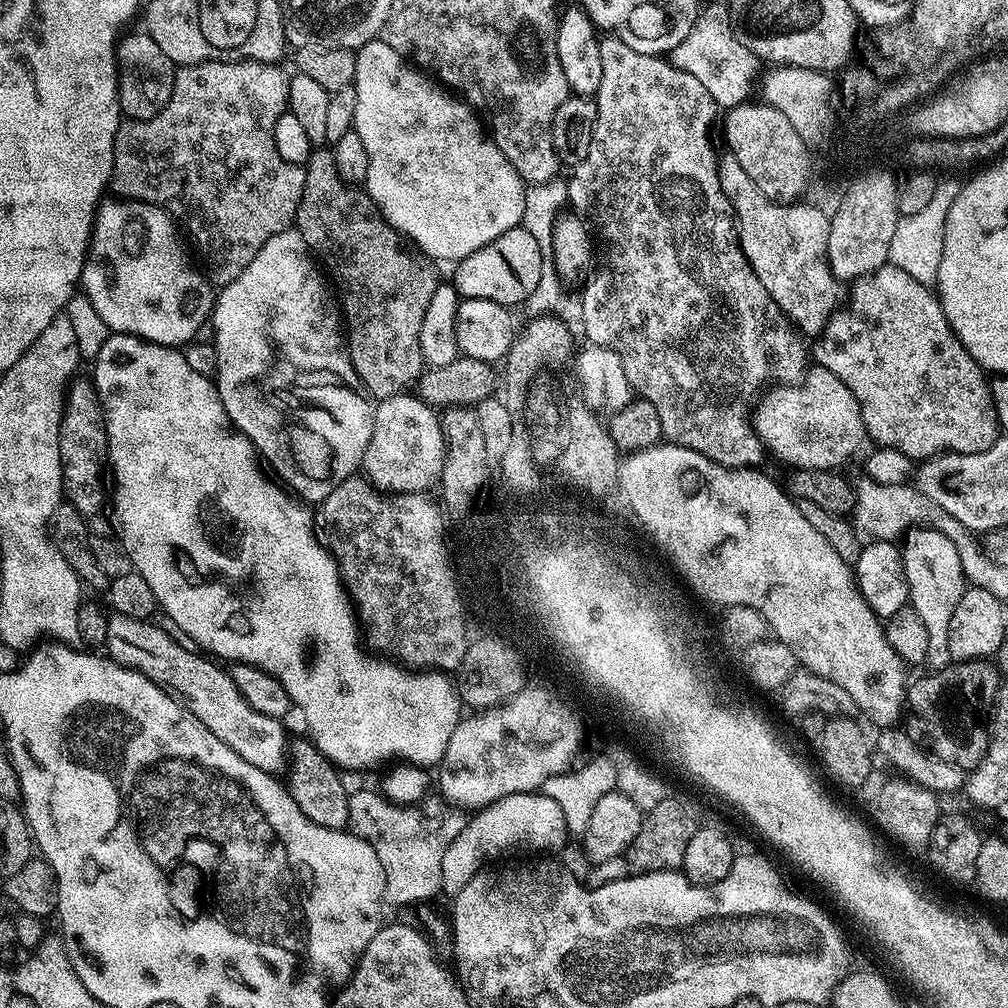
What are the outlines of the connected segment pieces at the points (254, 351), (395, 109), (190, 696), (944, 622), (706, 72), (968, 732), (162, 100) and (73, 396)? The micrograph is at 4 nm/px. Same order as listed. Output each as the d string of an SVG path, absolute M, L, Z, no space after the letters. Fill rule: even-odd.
M289 230L282 234L274 234L274 238L270 238L270 242L266 242L266 246L262 246L262 250L258 250L254 262L250 262L250 266L246 266L246 270L242 270L242 274L238 274L238 278L234 278L219 289L214 300L210 322L216 331L214 383L233 427L255 445L267 463L268 460L272 463L273 470L281 476L279 479L285 485L288 483L287 487L297 497L303 498L305 501L323 502L332 488L337 488L346 477L357 475L358 469L363 465L366 446L370 442L370 434L374 430L374 404L367 395L359 396L352 389L354 386L357 387L358 381L351 358L348 357L347 351L342 350L342 314L338 309L337 297L330 291L322 272L322 277L320 277L319 271L321 272L321 269L312 253L309 252L300 232Z
M383 38L374 39L368 44L362 45L356 52L354 85L357 90L354 130L358 134L358 138L362 138L362 146L366 146L366 158L368 159L366 191L370 199L375 202L376 207L380 209L380 213L384 215L385 220L400 233L401 237L407 238L409 241L412 239L417 244L415 247L425 257L436 262L439 260L462 261L470 254L474 254L474 250L486 246L491 240L498 238L506 230L517 227L523 221L526 182L518 174L518 170L514 170L514 166L510 166L506 154L502 154L502 150L498 150L498 146L486 131L481 117L463 99L457 98L451 91L445 90L431 75L425 74L390 46L386 46Z
M112 614L108 619L108 638L106 652L111 659L118 664L123 664L125 668L131 668L134 672L141 672L147 680L154 682L165 692L171 694L175 699L187 708L218 742L230 746L234 754L238 754L250 766L258 766L258 770L263 772L277 773L278 768L283 767L286 758L286 740L284 744L284 724L279 720L271 720L266 714L254 710L240 694L234 682L229 678L227 671L219 663L213 662L207 655L199 651L191 652L188 648L183 648L170 633L164 628L159 628L151 619L135 620L134 618Z
M913 526L903 537L902 555L910 607L922 618L922 622L926 622L926 632L932 644L932 652L935 657L940 657L944 643L948 641L950 614L954 614L954 606L958 606L958 598L962 598L966 587L958 550L954 542L946 538L946 534L933 528Z
M725 3L710 4L697 13L694 26L670 54L670 62L683 72L694 75L719 107L730 109L747 99L747 92L758 66L759 59L752 51L738 42L729 22Z
M991 659L962 660L952 662L947 668L933 671L925 680L913 679L910 684L910 712L924 723L928 736L932 739L931 751L954 767L971 770L979 766L988 749L990 739L990 713L994 708L997 692L1000 691L1002 677L996 673Z
M125 31L115 47L116 89L121 113L127 119L149 120L164 109L166 102L170 102L177 65L173 64L170 58L166 58L166 54L162 54L158 42L150 38L148 31L139 31Z
M85 378L85 380L73 379L71 383L67 385L64 394L64 414L60 418L60 477L64 480L64 496L67 503L72 504L78 509L78 511L86 518L93 518L104 508L104 472L106 476L106 465L108 464L108 433L106 431L106 416L100 406L100 397L96 394L96 385L91 379Z

